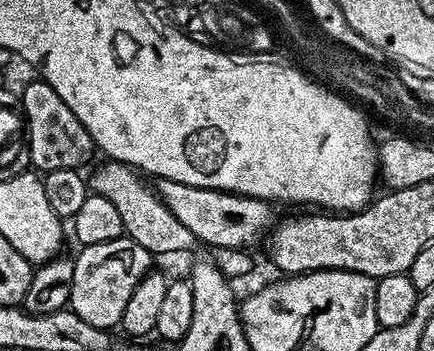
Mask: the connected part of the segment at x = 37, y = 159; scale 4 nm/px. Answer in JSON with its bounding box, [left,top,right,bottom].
[18,80,94,172]

